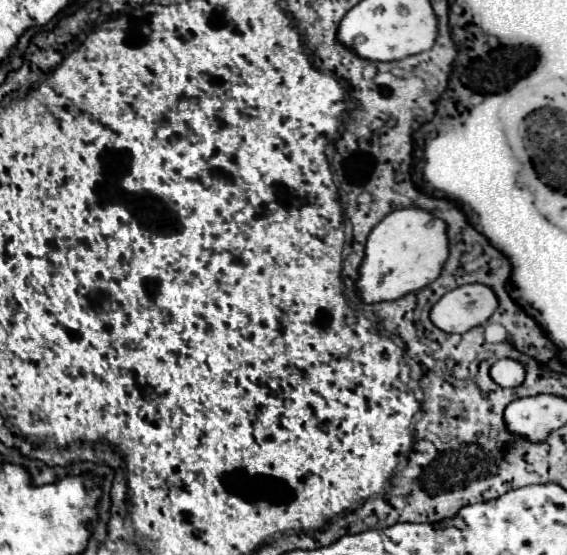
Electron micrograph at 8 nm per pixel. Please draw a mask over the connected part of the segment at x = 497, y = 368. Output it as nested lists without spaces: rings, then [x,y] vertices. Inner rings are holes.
[[[501,358],[491,366],[491,378],[505,388],[515,388],[525,380],[525,366],[513,358]]]

